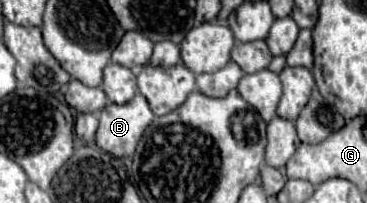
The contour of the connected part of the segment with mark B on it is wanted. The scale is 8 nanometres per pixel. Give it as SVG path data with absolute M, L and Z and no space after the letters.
M135 94L131 102L121 106L107 104L99 112L97 146L117 158L133 156L137 142L151 120L153 112L147 100L143 100L143 94Z

